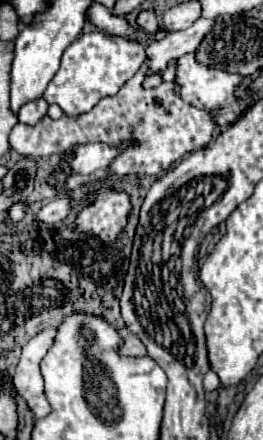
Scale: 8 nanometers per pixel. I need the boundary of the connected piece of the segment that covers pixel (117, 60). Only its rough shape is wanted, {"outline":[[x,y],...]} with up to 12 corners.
{"outline":[[102,31],[82,33],[44,91],[64,113],[116,95],[145,47]]}

